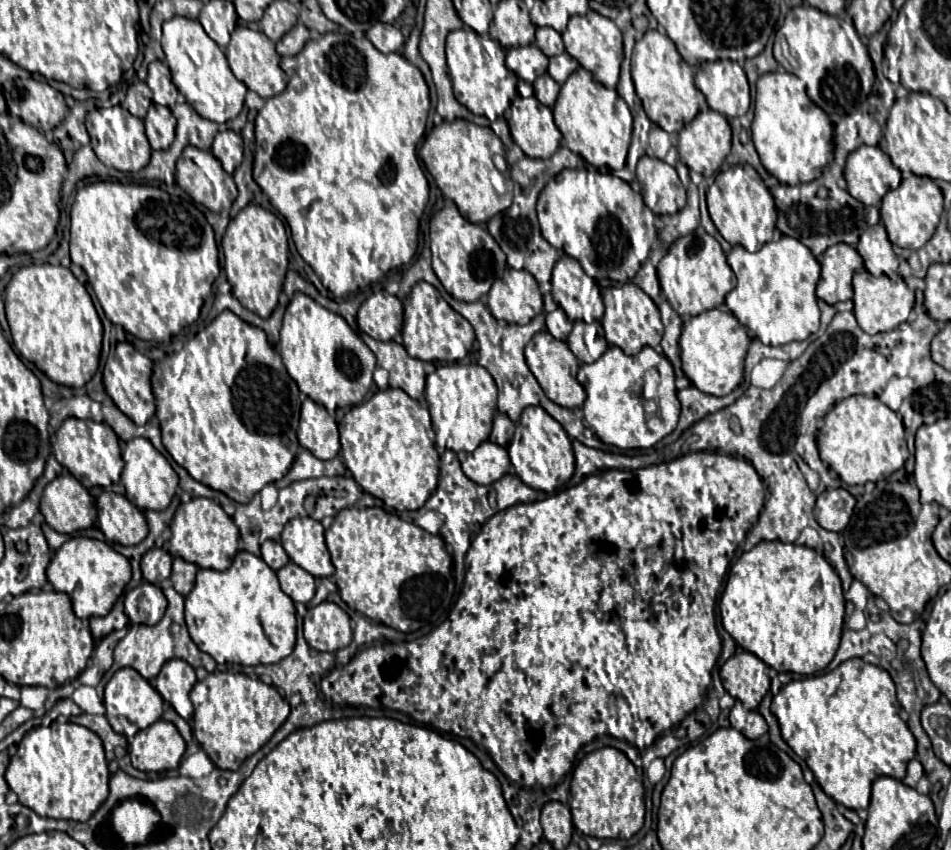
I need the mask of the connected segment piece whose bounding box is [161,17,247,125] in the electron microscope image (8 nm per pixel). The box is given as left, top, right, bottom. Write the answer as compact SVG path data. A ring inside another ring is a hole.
M173 17L171 21L163 23L162 33L161 46L173 75L173 83L185 95L187 103L201 117L219 125L235 119L243 109L247 87L239 79L235 79L227 65L225 53L205 33L199 21L191 21L187 17Z

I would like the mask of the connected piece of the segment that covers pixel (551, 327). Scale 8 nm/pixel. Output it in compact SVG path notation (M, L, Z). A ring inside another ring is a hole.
M555 309L551 313L547 313L547 331L555 337L565 341L571 333L571 321L567 319L563 309Z

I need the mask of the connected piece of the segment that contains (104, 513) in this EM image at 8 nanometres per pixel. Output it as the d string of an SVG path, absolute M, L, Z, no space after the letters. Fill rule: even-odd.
M103 493L97 499L99 529L111 543L139 545L147 537L147 521L143 513L123 495Z

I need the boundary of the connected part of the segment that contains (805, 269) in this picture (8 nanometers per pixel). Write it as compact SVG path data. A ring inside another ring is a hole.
M783 235L779 241L765 243L755 253L737 245L727 255L727 263L737 277L737 285L727 293L725 305L765 345L803 341L819 329L821 313L815 287L821 277L821 267L801 241Z

